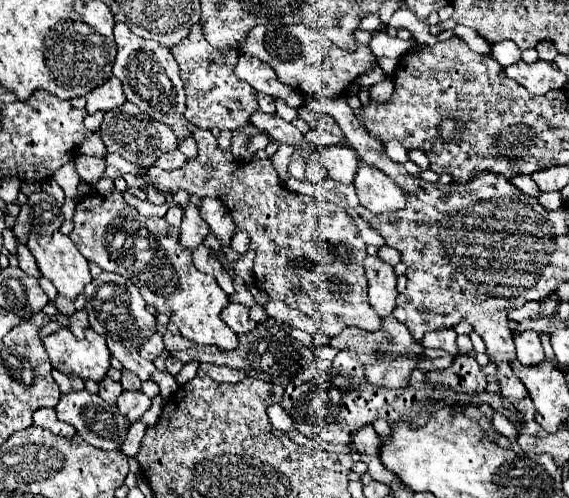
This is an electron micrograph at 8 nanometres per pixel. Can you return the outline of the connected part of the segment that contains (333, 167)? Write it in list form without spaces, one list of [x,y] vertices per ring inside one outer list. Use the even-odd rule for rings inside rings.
[[[328,146],[322,148],[318,154],[318,162],[328,170],[330,178],[342,182],[342,184],[352,184],[356,170],[358,170],[358,156],[350,146]]]

